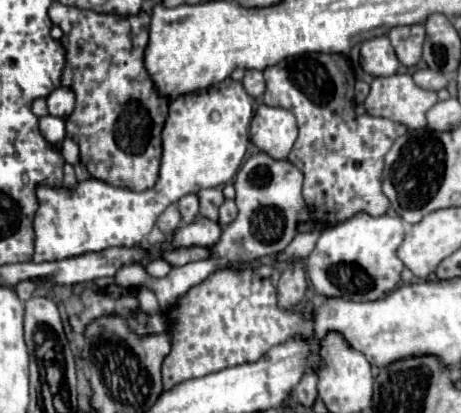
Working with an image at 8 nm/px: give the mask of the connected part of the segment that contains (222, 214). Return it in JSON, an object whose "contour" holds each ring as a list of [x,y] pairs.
{"contour":[[[225,199],[225,203],[219,209],[219,223],[223,227],[227,227],[235,217],[237,217],[237,205],[235,205],[235,201],[233,199]]]}

